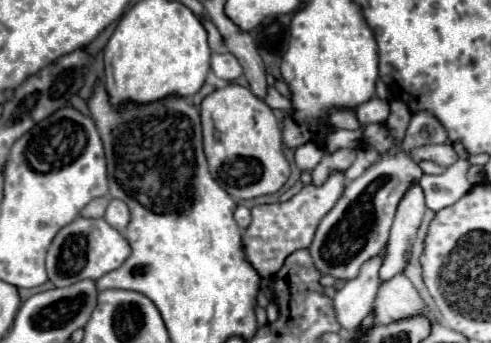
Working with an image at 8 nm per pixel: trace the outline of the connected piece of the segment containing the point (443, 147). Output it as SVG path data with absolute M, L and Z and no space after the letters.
M447 142L447 144L433 144L433 146L421 146L417 150L411 152L411 158L413 160L431 160L443 168L451 166L455 160L457 160L457 154L453 150L453 146Z

